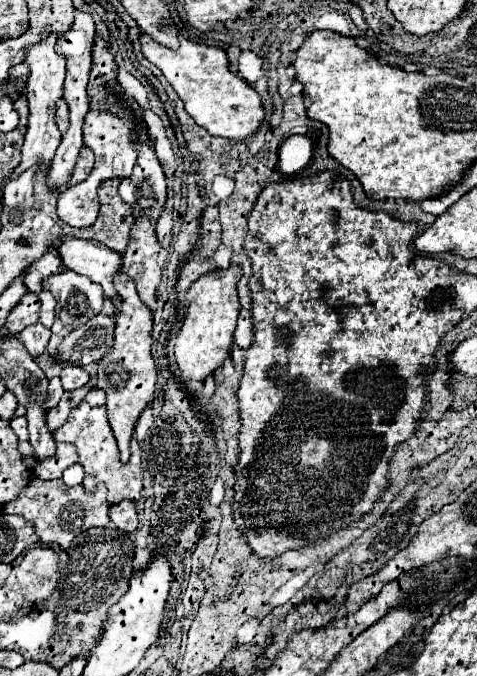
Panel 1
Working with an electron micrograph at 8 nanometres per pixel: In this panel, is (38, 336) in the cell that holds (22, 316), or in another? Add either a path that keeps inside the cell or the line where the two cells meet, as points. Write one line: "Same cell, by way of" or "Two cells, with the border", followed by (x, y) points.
Two cells, with the border (8, 332), (20, 333), (21, 331), (24, 331), (29, 325), (34, 325), (35, 323), (39, 322)

